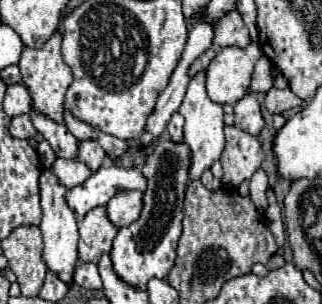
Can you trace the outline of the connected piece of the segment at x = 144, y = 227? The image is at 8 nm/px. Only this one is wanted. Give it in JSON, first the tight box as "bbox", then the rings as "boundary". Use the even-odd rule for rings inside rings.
{"bbox":[110,138,190,288],"boundary":[[[160,138],[142,166],[144,176],[148,178],[148,188],[144,192],[144,210],[136,222],[126,228],[120,228],[114,246],[110,250],[110,260],[116,276],[132,288],[144,288],[150,278],[164,280],[172,270],[176,260],[176,244],[182,234],[182,204],[184,190],[188,186],[188,164],[190,150],[186,144],[174,144],[170,138]]]}

